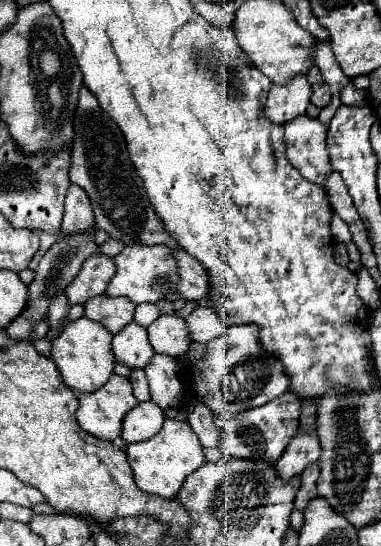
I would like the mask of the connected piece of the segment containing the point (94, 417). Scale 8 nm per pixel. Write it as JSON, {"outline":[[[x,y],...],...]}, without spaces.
{"outline":[[[112,373],[112,379],[108,379],[108,383],[104,387],[100,387],[100,391],[94,391],[92,395],[78,395],[78,401],[80,401],[80,407],[76,411],[76,417],[78,417],[80,427],[94,437],[108,439],[108,441],[114,441],[116,437],[120,437],[122,419],[126,417],[126,413],[130,409],[134,409],[138,405],[136,397],[132,393],[130,381],[116,373]]]}

